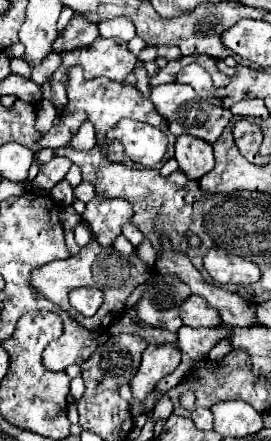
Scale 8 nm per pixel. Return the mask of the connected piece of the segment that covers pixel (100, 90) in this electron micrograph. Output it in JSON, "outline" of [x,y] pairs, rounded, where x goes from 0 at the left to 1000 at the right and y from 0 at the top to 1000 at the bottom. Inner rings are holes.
{"outline":[[[266,150],[251,159],[251,186],[244,186],[244,209],[251,209],[251,240],[236,245],[236,254],[317,254],[325,259],[325,272],[354,286],[354,313],[362,313],[362,327],[369,336],[428,367],[450,367],[465,376],[487,376],[487,381],[509,381],[502,367],[487,367],[465,345],[458,345],[458,331],[435,331],[428,322],[413,327],[391,327],[391,299],[406,290],[421,290],[450,268],[494,268],[494,272],[517,272],[517,277],[546,277],[561,286],[583,286],[598,290],[598,297],[620,313],[620,338],[609,347],[598,367],[613,367],[635,354],[635,324],[646,327],[649,311],[624,299],[620,272],[598,268],[568,236],[509,204],[494,200],[487,190],[465,190],[465,186],[421,186],[421,181],[399,181],[399,177],[347,177],[347,181],[317,181],[303,172],[303,154],[295,150]]]}

